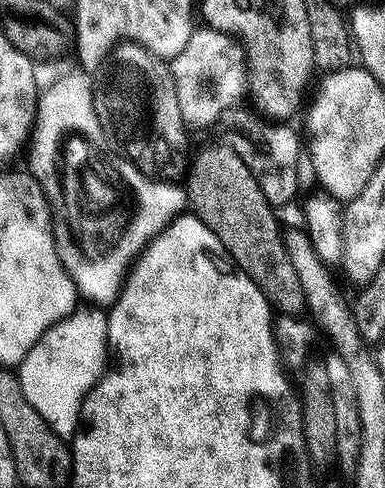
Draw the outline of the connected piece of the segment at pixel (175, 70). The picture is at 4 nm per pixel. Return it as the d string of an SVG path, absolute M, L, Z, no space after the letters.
M209 27L195 28L190 34L184 51L170 62L170 74L180 103L180 115L187 126L217 126L220 115L235 108L248 89L246 76L246 51L241 41L229 33Z

